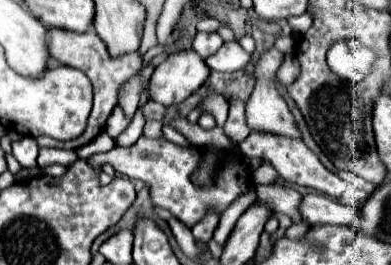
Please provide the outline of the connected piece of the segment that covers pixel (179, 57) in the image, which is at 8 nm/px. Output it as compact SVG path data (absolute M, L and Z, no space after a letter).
M195 49L171 53L151 75L151 99L163 105L173 105L195 93L211 75L205 59Z

